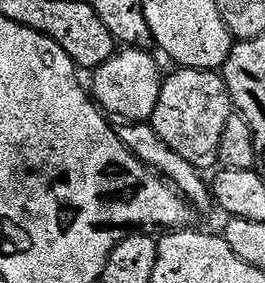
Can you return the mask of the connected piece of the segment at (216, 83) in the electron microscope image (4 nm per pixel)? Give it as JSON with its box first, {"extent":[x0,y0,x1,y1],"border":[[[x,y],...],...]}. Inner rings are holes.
{"extent":[149,67,233,173],"border":[[[184,67],[176,72],[176,75],[168,74],[164,78],[157,109],[149,122],[157,137],[161,137],[173,153],[185,157],[200,173],[207,173],[211,166],[219,163],[221,133],[225,133],[225,125],[233,113],[231,94],[219,71]]]}

